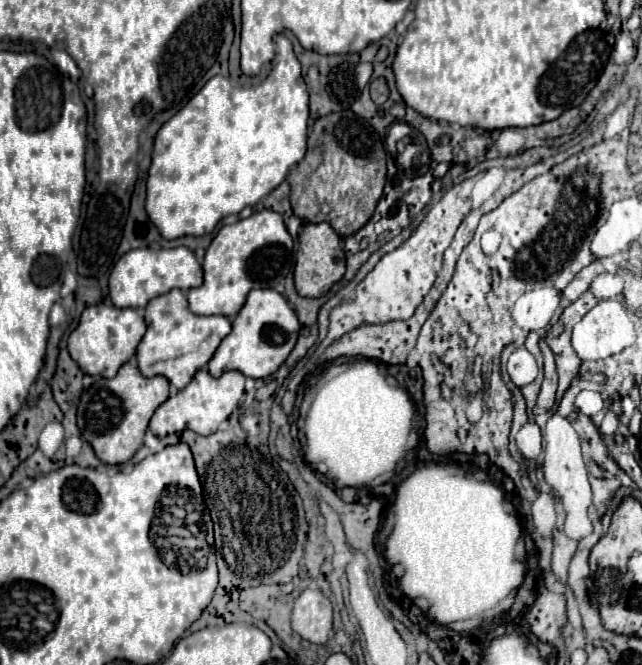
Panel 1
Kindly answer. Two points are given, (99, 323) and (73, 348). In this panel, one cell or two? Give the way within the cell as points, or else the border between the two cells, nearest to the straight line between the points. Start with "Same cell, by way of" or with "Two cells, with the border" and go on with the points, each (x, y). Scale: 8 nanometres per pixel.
Same cell, by way of (81, 330)

